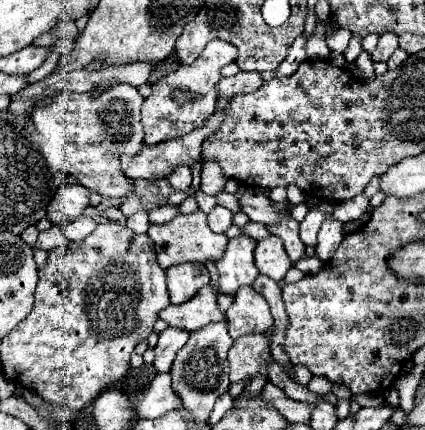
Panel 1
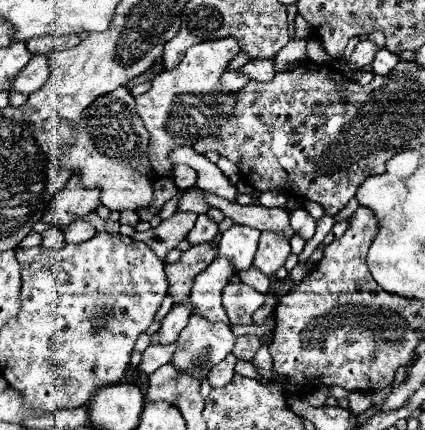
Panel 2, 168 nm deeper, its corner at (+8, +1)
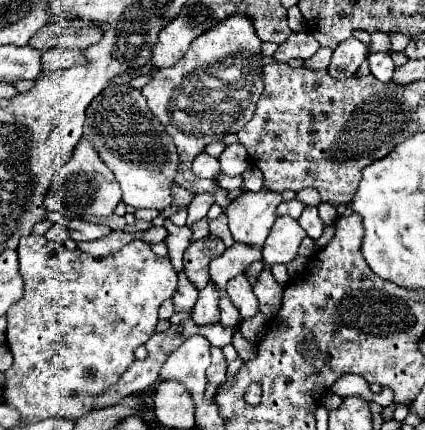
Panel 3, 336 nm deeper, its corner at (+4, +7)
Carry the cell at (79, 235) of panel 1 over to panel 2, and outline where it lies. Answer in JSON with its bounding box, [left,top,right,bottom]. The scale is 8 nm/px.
[64,219,96,243]

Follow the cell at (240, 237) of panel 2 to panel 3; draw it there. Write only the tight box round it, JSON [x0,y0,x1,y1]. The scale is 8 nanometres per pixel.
[226,189,280,247]

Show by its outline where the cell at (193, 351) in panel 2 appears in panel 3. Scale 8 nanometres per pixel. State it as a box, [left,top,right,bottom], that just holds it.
[192,283,220,325]

